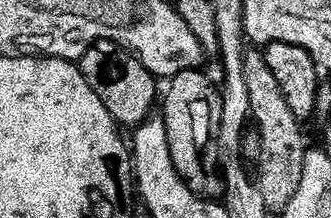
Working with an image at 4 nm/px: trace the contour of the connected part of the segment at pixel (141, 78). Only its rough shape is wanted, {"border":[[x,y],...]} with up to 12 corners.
{"border":[[115,41],[82,57],[88,87],[119,126],[151,120],[160,85]]}

